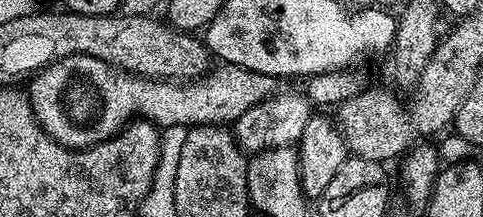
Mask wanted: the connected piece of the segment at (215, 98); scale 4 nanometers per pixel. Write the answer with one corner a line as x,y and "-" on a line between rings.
70,55
50,63
43,70
35,72
30,80
29,98
35,119
61,145
80,148
92,147
112,139
115,134
136,117
154,123
160,129
169,127
200,127
202,125
231,125
253,105
263,99
269,99
284,90
284,80
277,75
262,75
239,67
236,63
216,66
202,81
172,81
169,79
153,79
136,75
130,71
120,71
118,67
110,67
92,55

